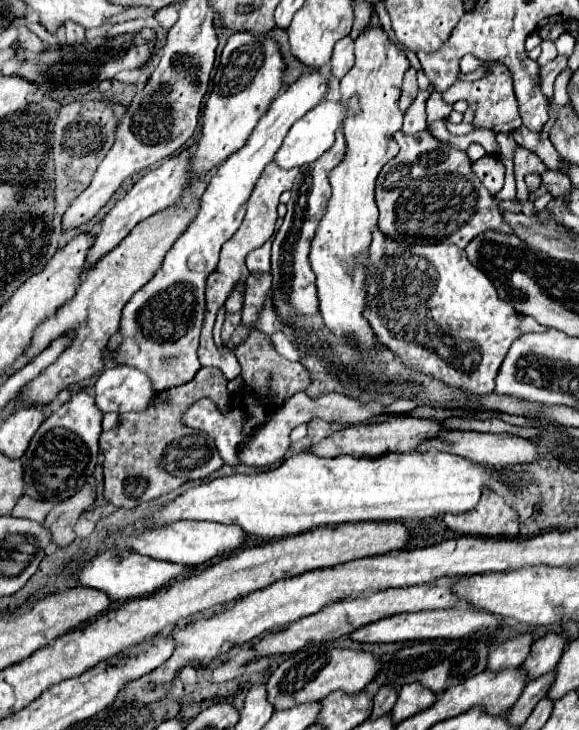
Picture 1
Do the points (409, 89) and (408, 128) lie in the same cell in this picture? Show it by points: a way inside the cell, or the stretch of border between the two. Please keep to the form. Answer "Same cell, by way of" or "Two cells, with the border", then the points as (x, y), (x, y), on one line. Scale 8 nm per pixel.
Two cells, with the border (404, 113), (406, 113), (411, 108), (411, 105), (413, 105), (414, 100), (416, 99), (416, 96), (418, 96), (420, 91)

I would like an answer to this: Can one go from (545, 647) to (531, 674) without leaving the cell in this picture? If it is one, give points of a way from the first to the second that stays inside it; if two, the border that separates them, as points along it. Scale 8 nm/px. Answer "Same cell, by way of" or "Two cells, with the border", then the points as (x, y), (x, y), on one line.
Same cell, by way of (539, 670)

